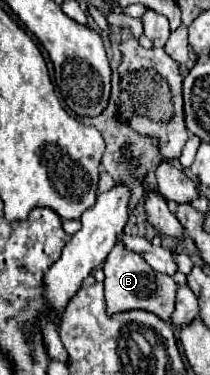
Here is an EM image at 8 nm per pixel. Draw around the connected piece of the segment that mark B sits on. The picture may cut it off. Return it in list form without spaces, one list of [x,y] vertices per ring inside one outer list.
[[[121,243],[113,247],[109,257],[103,265],[105,271],[105,301],[107,301],[107,315],[131,311],[131,309],[143,309],[149,313],[155,313],[163,321],[171,321],[171,313],[175,307],[175,291],[177,283],[165,275],[155,273],[137,253],[127,251]]]

